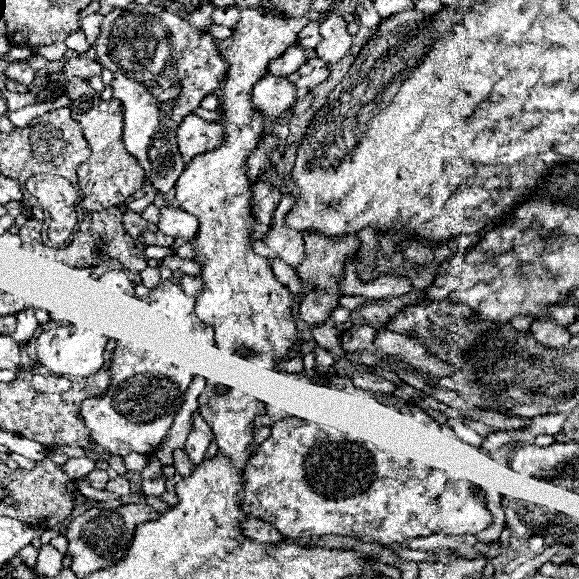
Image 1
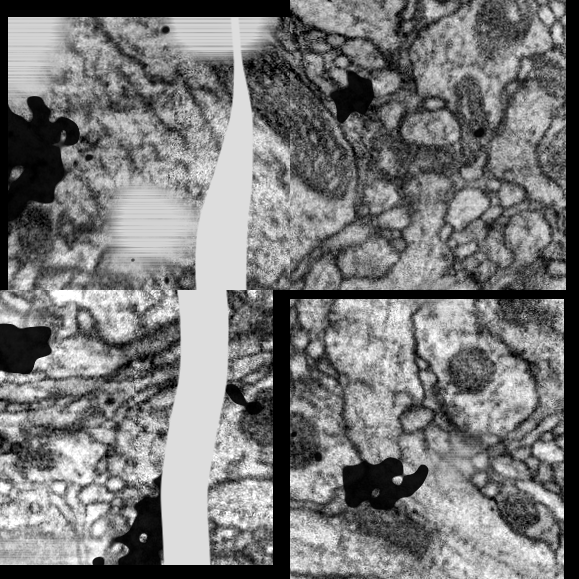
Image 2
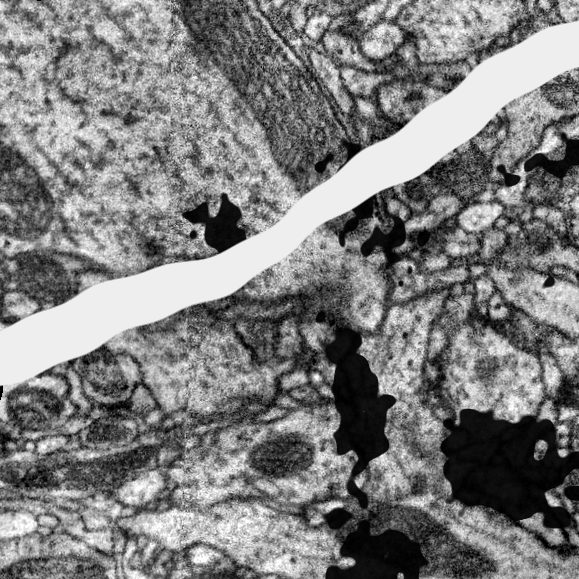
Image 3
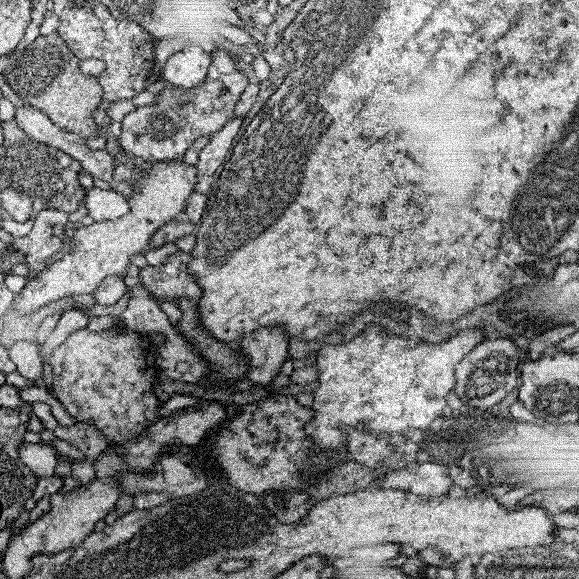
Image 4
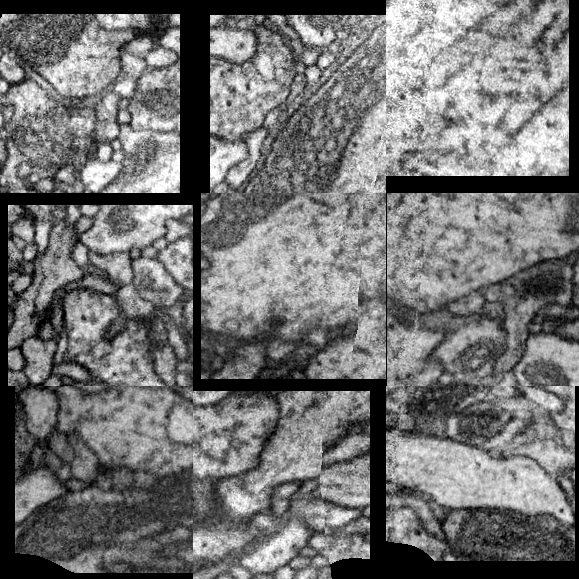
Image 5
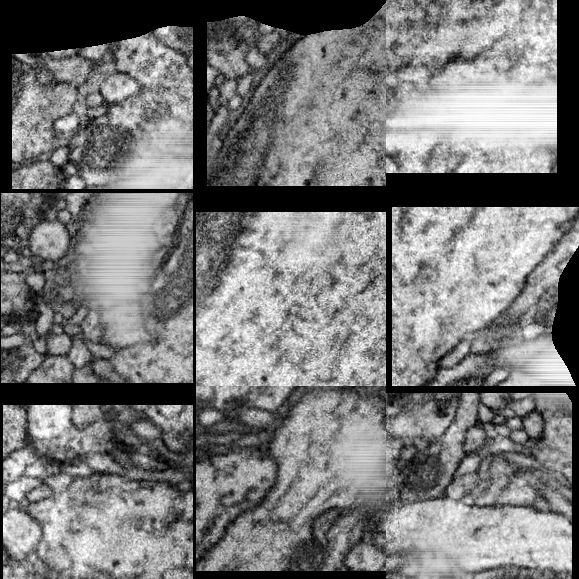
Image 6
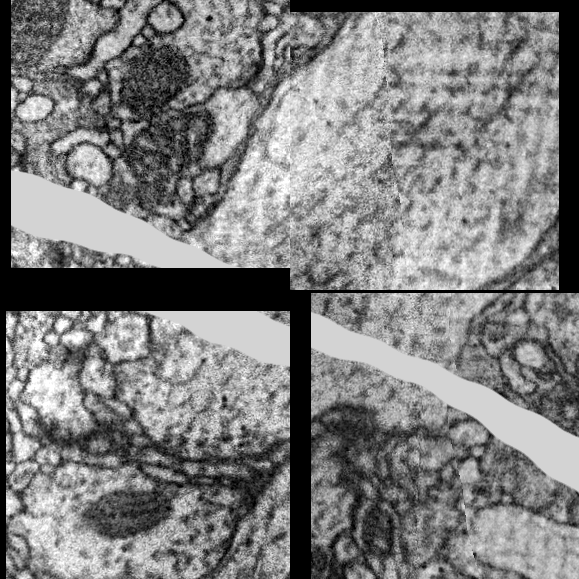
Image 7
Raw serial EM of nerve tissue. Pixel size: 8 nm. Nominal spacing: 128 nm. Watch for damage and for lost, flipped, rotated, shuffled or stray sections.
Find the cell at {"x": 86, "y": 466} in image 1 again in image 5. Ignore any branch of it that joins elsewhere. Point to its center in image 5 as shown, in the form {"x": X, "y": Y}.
{"x": 41, "y": 407}

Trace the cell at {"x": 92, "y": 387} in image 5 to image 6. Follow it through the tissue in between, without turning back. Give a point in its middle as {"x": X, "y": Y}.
{"x": 57, "y": 482}

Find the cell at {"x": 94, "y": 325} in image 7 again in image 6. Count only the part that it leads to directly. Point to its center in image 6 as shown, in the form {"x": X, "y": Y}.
{"x": 99, "y": 351}

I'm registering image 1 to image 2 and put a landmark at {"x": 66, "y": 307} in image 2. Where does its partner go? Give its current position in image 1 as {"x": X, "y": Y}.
{"x": 533, "y": 332}

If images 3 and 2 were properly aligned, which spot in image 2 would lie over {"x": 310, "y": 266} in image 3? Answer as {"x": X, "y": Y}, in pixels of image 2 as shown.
{"x": 307, "y": 252}

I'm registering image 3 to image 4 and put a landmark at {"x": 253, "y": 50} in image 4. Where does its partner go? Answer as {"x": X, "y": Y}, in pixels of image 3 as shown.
{"x": 322, "y": 16}

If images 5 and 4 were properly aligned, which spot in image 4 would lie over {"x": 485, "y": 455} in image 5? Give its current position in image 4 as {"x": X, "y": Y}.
{"x": 503, "y": 503}

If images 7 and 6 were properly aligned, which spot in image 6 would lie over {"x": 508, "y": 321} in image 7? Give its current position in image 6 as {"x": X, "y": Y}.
{"x": 477, "y": 368}

